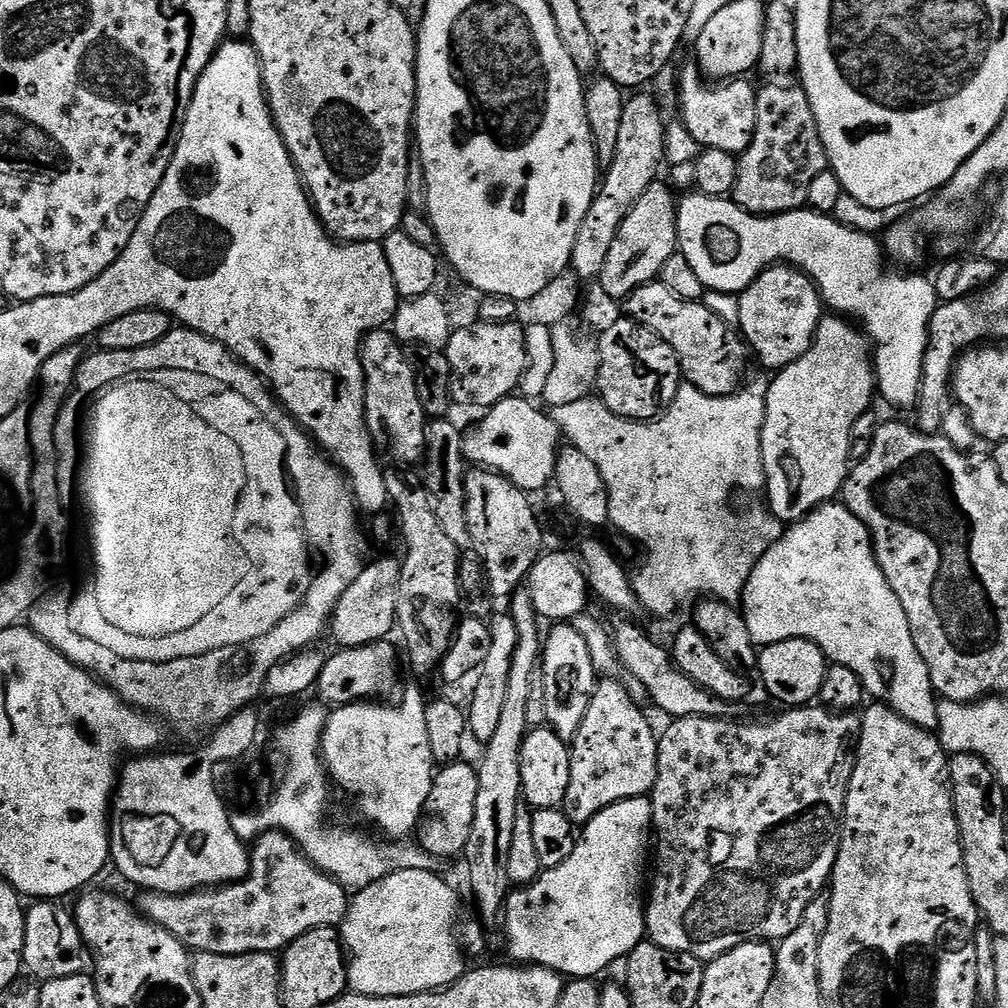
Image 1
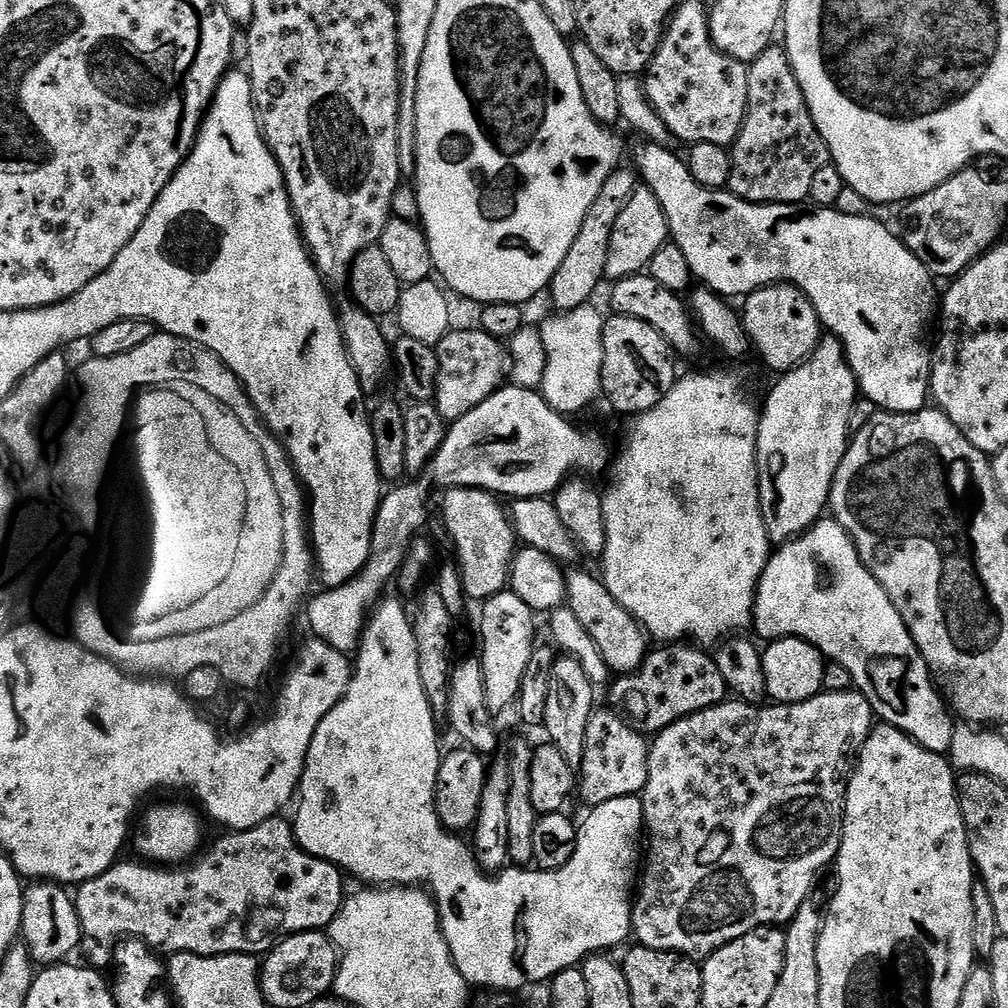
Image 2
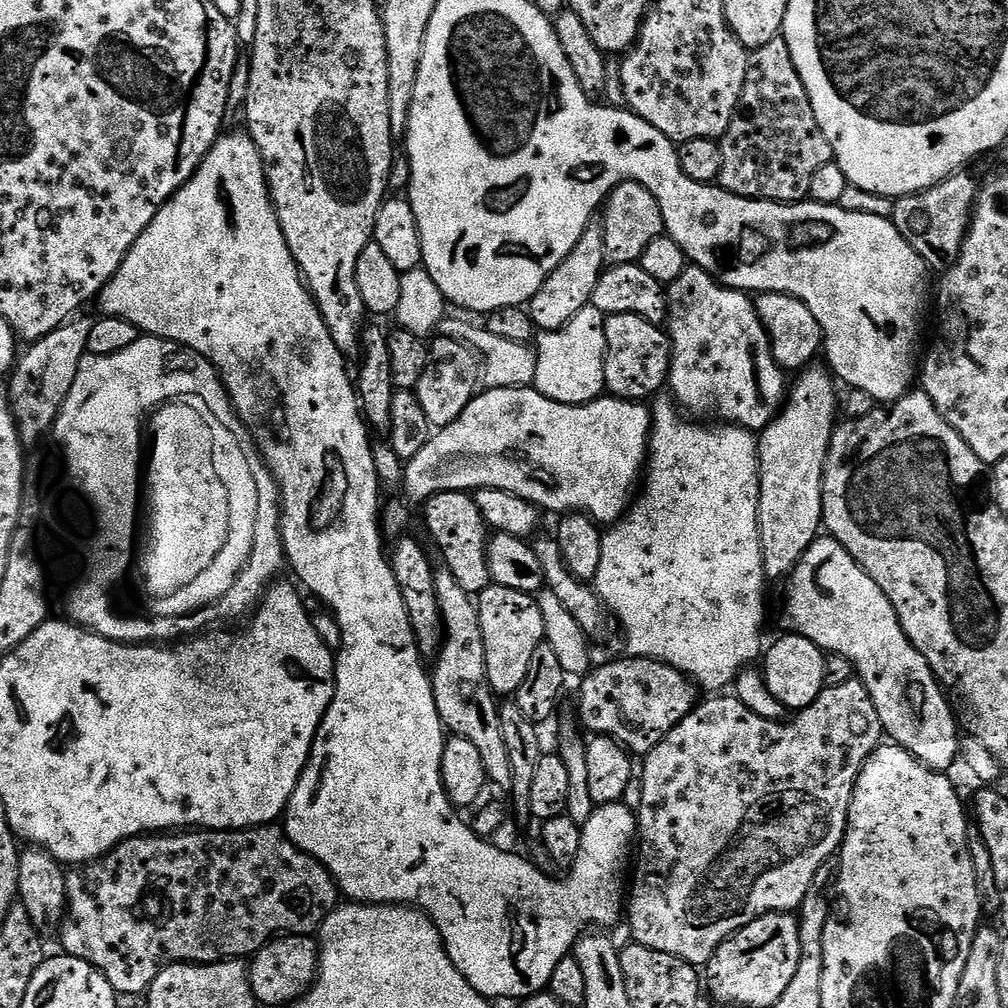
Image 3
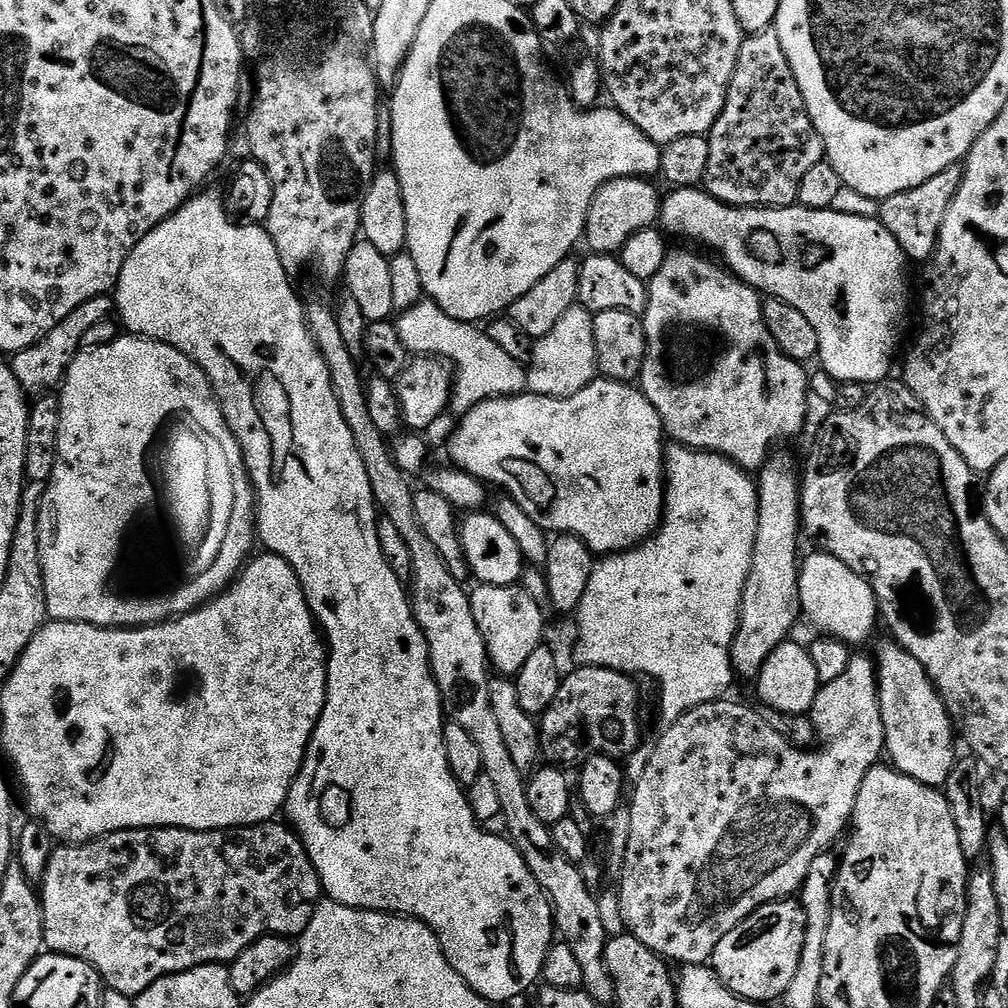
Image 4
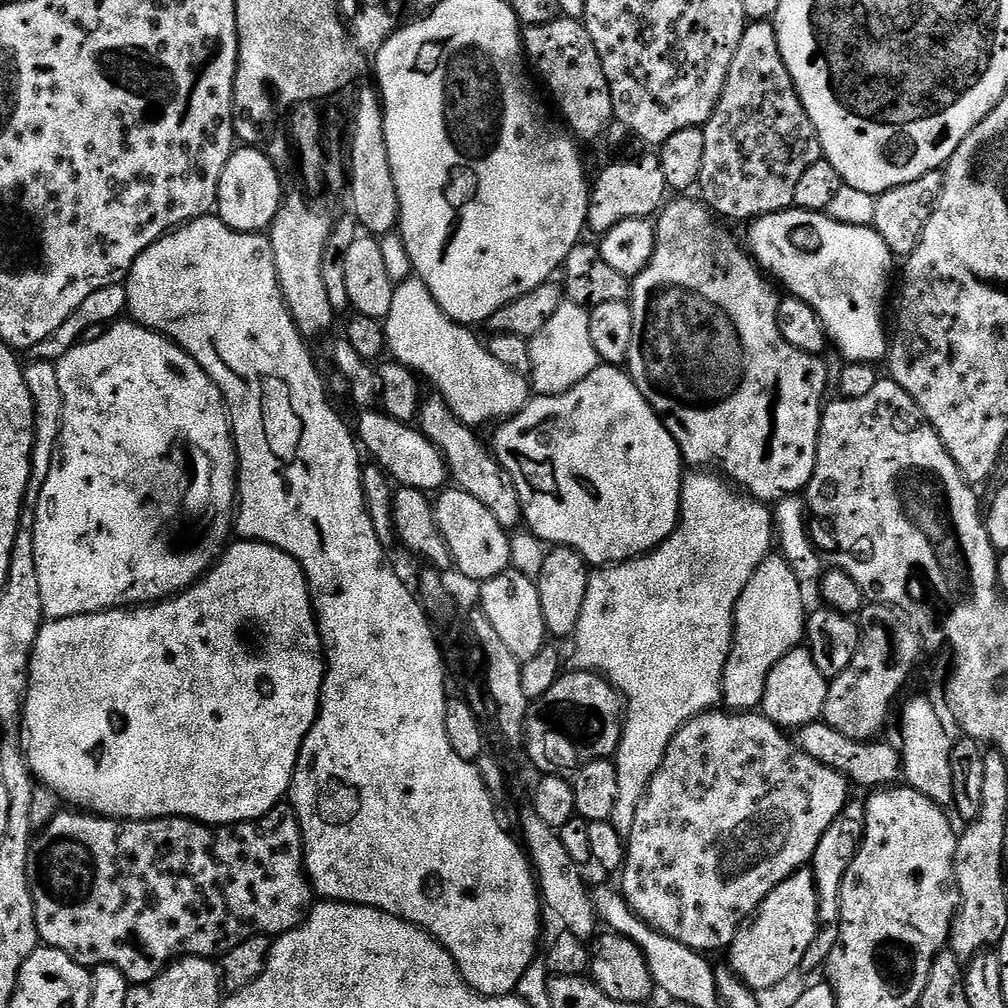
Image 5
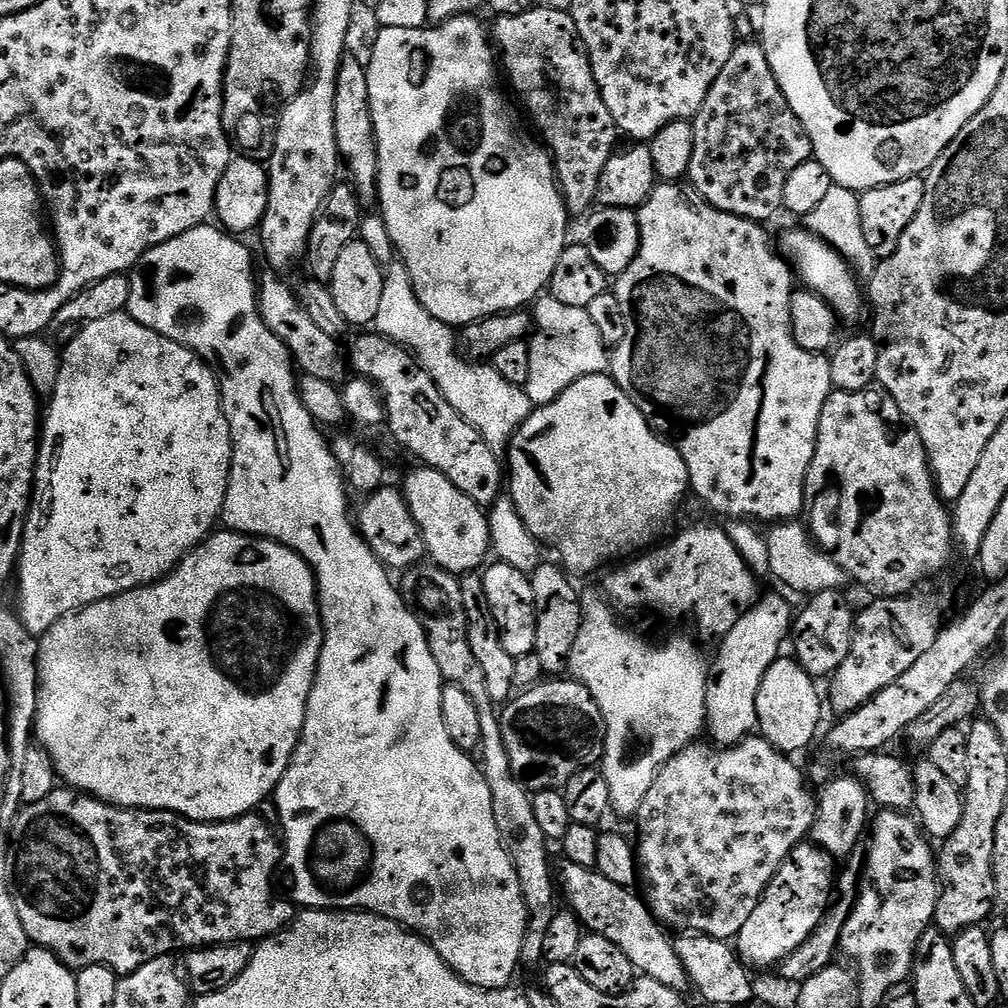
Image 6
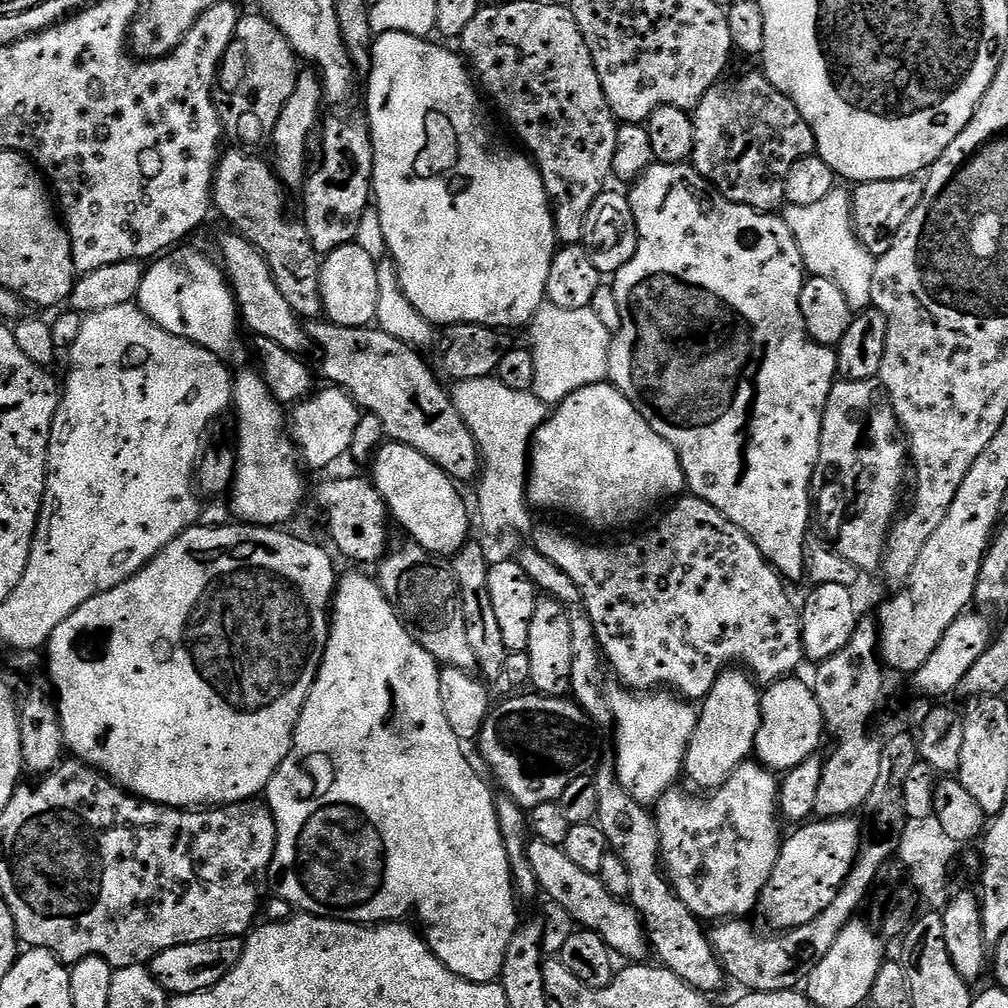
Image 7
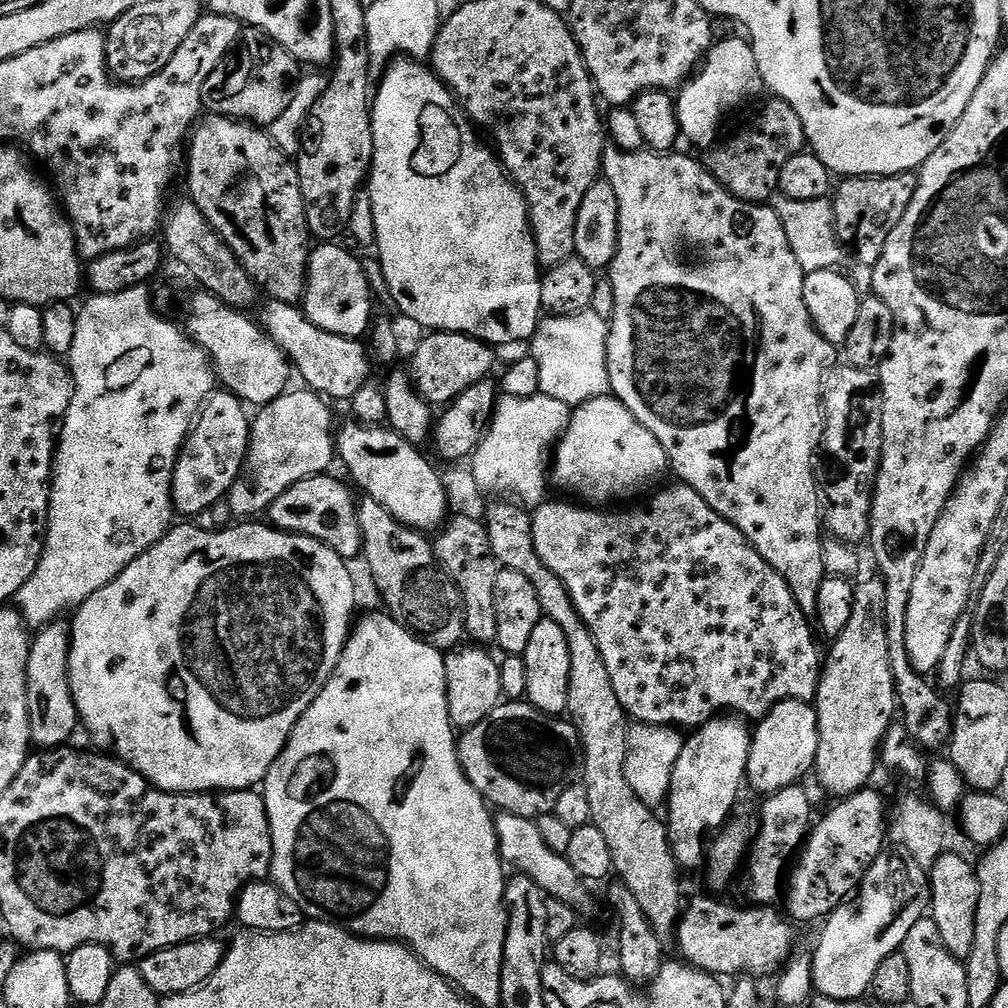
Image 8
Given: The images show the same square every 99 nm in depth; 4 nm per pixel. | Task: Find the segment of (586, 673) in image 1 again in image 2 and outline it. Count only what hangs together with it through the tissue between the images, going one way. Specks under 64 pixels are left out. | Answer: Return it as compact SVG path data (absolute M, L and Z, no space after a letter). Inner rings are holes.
M557 657L551 668L550 691L546 698L546 713L542 726L548 734L547 739L561 751L562 758L565 758L575 772L579 771L582 758L585 757L586 726L596 706L594 695L596 690L577 660L572 657Z

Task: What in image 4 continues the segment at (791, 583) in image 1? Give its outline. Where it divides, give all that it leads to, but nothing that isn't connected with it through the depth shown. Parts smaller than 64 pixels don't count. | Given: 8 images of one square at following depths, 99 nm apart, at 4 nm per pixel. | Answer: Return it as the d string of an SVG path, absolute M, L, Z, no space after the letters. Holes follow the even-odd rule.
M816 550L813 556L803 557L800 566L800 606L806 620L817 628L817 633L831 636L833 640L843 640L849 646L866 643L876 628L876 620L878 624L876 595L868 585L867 579L854 570L850 570L846 562L834 558L826 550ZM887 642L880 648L880 653L875 653L876 678L880 685L880 709L882 710L882 722L886 730L884 747L886 756L891 767L896 771L914 778L931 788L943 789L948 783L948 775L953 766L956 765L958 753L956 744L952 741L954 736L954 725L952 719L948 717L946 706L942 702L939 692L932 685L931 678L926 674L922 662L914 658L895 642Z

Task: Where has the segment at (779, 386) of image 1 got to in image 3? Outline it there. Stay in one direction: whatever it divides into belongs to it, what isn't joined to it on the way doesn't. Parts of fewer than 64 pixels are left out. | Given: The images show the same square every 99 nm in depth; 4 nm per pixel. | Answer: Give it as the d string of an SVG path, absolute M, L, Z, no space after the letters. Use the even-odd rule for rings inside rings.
M809 366L795 377L796 385L791 385L776 419L758 436L758 526L764 575L769 581L791 577L802 554L818 539L824 519L822 478L832 430L838 423L838 388L823 367L816 367Z

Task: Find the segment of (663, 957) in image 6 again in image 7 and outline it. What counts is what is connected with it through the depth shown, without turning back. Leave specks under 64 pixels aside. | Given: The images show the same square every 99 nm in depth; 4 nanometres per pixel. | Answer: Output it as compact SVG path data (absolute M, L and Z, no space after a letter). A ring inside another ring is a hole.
M535 838L528 841L528 857L540 883L541 893L545 897L548 895L551 903L566 906L566 910L570 910L570 918L574 918L581 929L597 932L613 953L620 955L621 952L625 956L625 961L644 962L649 959L650 943L640 913L631 903L612 896L597 873L574 866L574 862L566 858L563 847L555 848L550 846L550 842Z

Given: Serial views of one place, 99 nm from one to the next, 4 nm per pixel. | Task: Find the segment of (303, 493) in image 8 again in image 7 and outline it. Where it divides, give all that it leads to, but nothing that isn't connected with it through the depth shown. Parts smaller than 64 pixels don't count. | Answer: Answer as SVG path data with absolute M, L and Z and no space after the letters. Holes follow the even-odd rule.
M344 476L341 480L324 480L316 488L316 508L324 515L328 536L336 543L335 551L353 560L353 565L379 565L389 551L388 524L390 513L388 503L376 489L371 479L360 476Z

